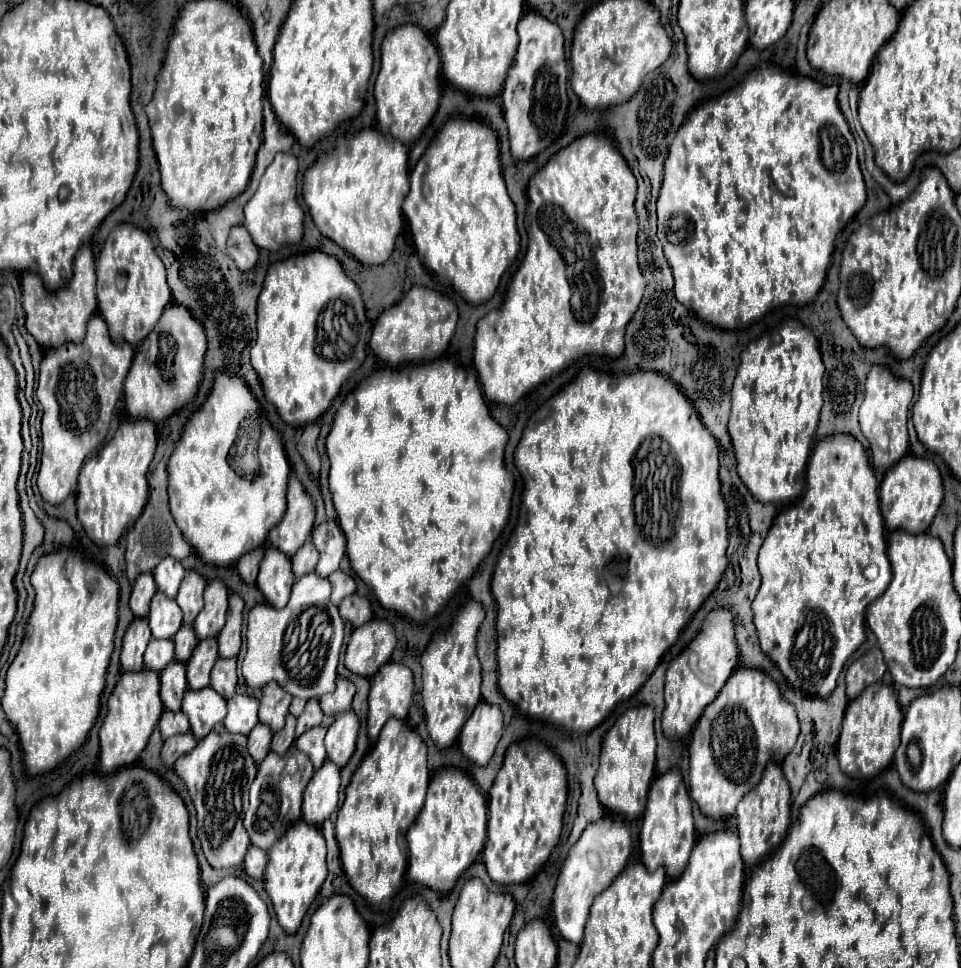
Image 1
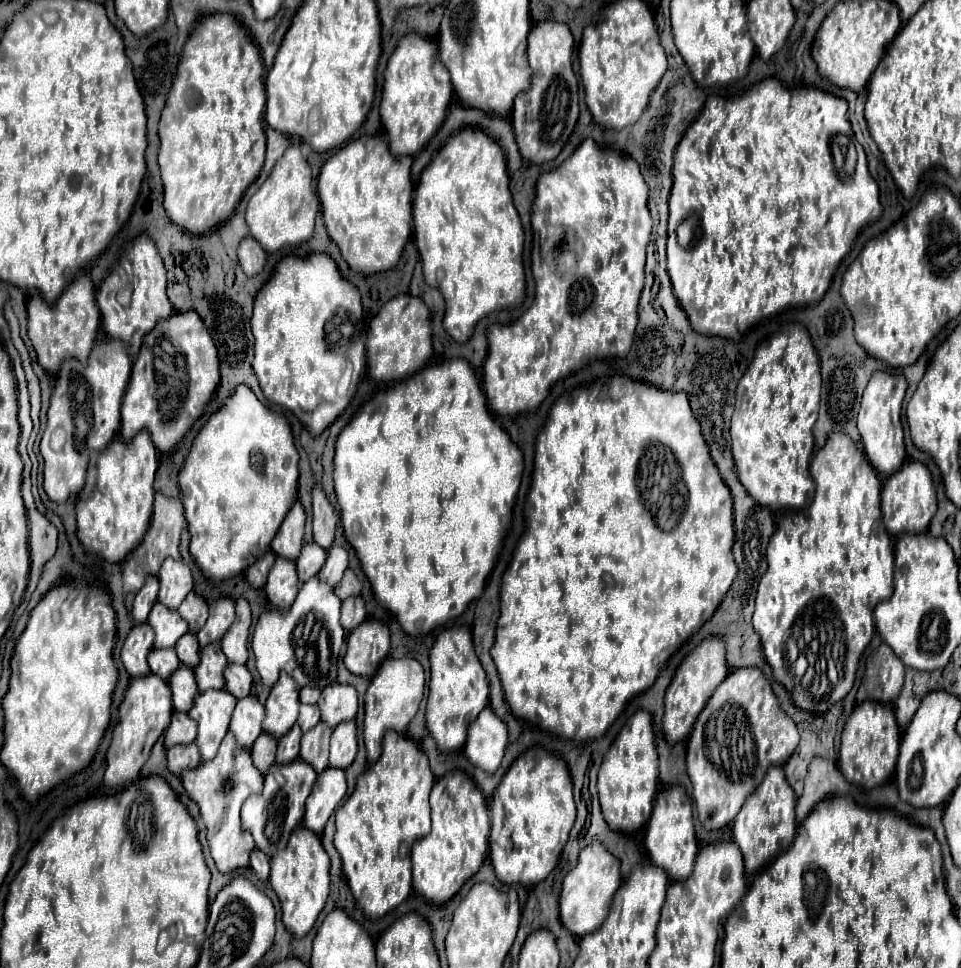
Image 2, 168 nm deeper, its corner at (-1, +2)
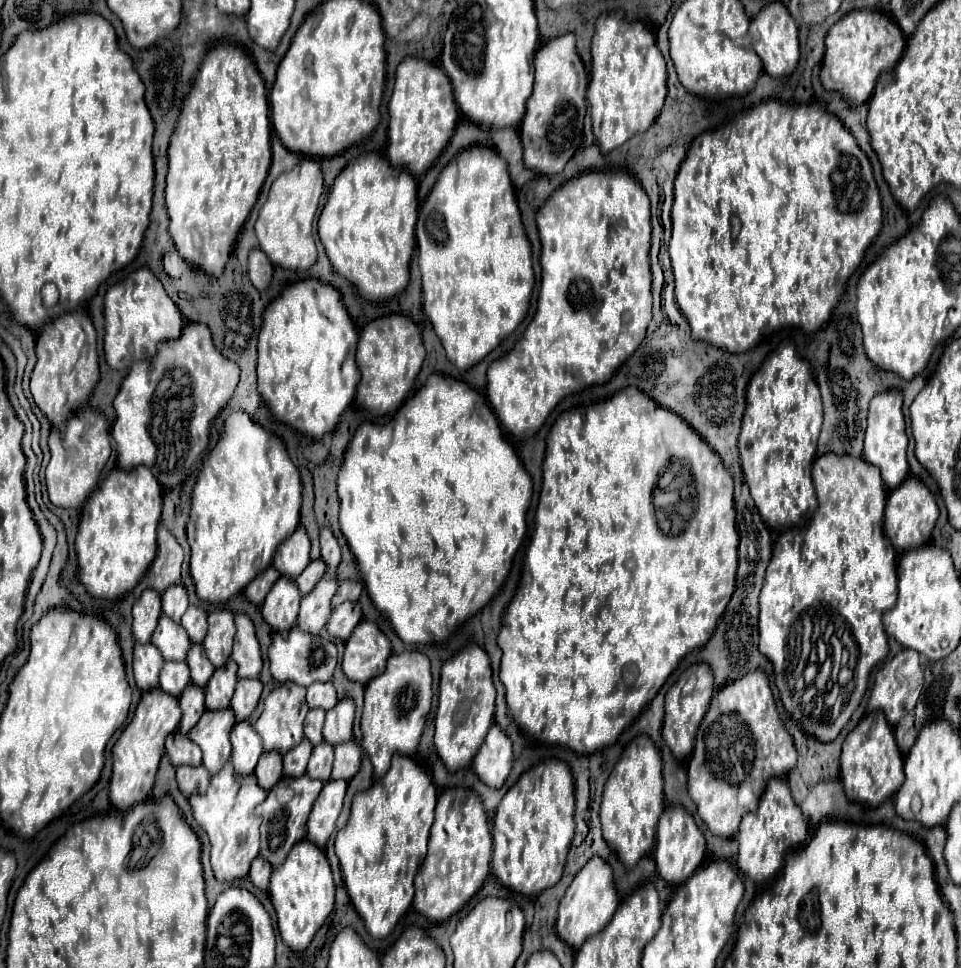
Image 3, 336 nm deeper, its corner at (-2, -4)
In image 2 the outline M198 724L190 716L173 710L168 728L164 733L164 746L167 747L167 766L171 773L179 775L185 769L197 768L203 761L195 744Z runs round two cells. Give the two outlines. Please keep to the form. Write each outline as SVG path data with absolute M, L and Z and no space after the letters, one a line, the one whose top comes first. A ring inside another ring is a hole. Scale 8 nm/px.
M173 710L168 728L164 733L164 746L167 748L195 742L198 724L190 716Z
M195 742L167 748L167 766L174 775L180 776L185 769L197 768L202 761L200 750Z

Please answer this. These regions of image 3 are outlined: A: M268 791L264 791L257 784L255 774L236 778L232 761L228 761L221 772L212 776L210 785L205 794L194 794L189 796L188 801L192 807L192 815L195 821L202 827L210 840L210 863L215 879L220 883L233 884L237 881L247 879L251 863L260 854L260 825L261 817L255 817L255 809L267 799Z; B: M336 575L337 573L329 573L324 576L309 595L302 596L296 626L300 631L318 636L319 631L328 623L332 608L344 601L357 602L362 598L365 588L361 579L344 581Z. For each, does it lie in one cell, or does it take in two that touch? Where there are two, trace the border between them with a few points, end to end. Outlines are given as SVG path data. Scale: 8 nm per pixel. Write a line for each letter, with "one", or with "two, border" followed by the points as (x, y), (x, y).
A: one
B: two, border (339, 578), (339, 584), (331, 599), (332, 607)

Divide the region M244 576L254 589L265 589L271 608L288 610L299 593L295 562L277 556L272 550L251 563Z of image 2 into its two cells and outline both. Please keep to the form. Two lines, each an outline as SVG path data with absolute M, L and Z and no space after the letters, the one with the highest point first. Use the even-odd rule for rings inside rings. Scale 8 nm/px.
M272 550L264 553L264 556L251 563L244 573L245 580L254 589L264 588L268 573L271 572L272 566L275 564L276 554Z
M276 556L275 564L265 584L271 608L288 610L299 593L300 582L295 562Z

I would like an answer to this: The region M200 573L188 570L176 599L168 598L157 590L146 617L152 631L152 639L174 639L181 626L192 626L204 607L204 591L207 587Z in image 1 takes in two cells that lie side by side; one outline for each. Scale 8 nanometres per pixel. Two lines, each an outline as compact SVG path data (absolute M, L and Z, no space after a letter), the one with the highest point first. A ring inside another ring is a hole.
M188 570L186 578L180 586L175 602L179 604L184 625L192 626L195 618L204 607L204 591L207 587L200 573Z
M159 590L151 600L146 618L152 631L152 639L156 640L174 639L177 631L184 625L179 604Z

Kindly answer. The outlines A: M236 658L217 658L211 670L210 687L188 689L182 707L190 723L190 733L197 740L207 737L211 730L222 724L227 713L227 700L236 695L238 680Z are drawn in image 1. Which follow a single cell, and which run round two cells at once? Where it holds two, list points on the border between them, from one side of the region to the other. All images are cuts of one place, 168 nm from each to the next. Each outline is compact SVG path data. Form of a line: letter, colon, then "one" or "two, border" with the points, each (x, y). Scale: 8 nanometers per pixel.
A: two, border (210, 685), (218, 692), (226, 700)

